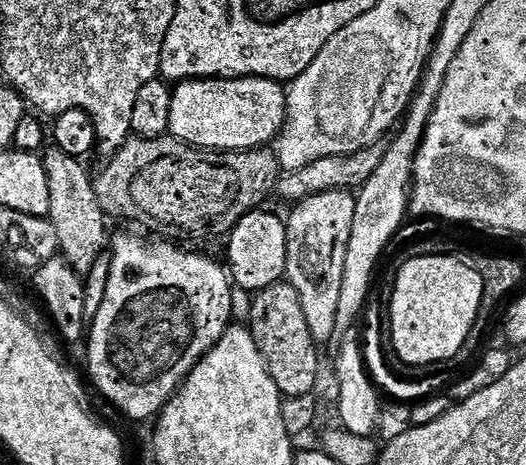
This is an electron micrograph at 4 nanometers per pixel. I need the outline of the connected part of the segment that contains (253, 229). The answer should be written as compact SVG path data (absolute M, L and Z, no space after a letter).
M256 210L246 214L228 234L229 264L228 271L231 280L238 289L246 288L249 294L256 294L265 288L274 287L277 279L285 276L287 266L287 234L285 233L286 221L277 216L272 216L266 210Z

